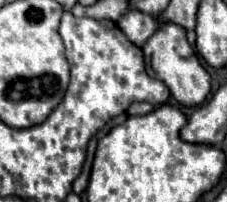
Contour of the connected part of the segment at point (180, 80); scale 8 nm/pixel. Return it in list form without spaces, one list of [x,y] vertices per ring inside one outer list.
[[[165,24],[161,26],[143,46],[143,54],[145,54],[145,68],[147,74],[161,80],[169,90],[171,96],[187,108],[195,108],[199,104],[203,104],[211,92],[211,76],[209,72],[201,66],[195,50],[189,46],[187,38],[185,38],[185,28],[177,26],[177,24]]]

